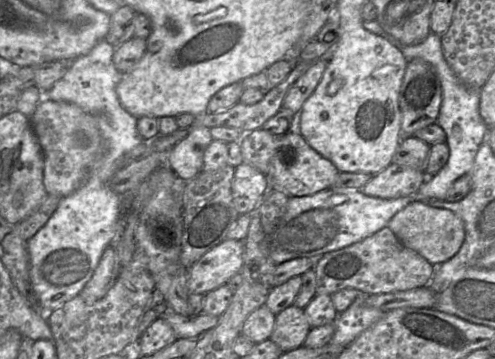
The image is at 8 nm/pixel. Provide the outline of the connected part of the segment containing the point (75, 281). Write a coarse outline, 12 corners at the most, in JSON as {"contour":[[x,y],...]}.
{"contour":[[103,39],[43,98],[95,116],[85,182],[27,241],[46,314],[79,295],[123,215],[110,181],[143,142]]}

